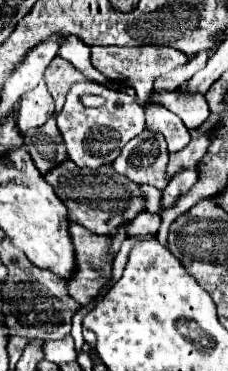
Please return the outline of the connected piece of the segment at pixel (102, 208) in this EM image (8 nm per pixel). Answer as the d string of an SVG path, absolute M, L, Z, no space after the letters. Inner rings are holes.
M66 159L64 163L52 167L44 175L44 179L54 187L54 193L66 205L68 221L78 223L96 235L108 235L118 223L122 223L122 219L130 219L130 215L138 215L140 211L144 211L144 201L136 183L130 183L130 179L122 179L122 175L118 175L112 167L82 171L80 167L74 167L70 159Z

